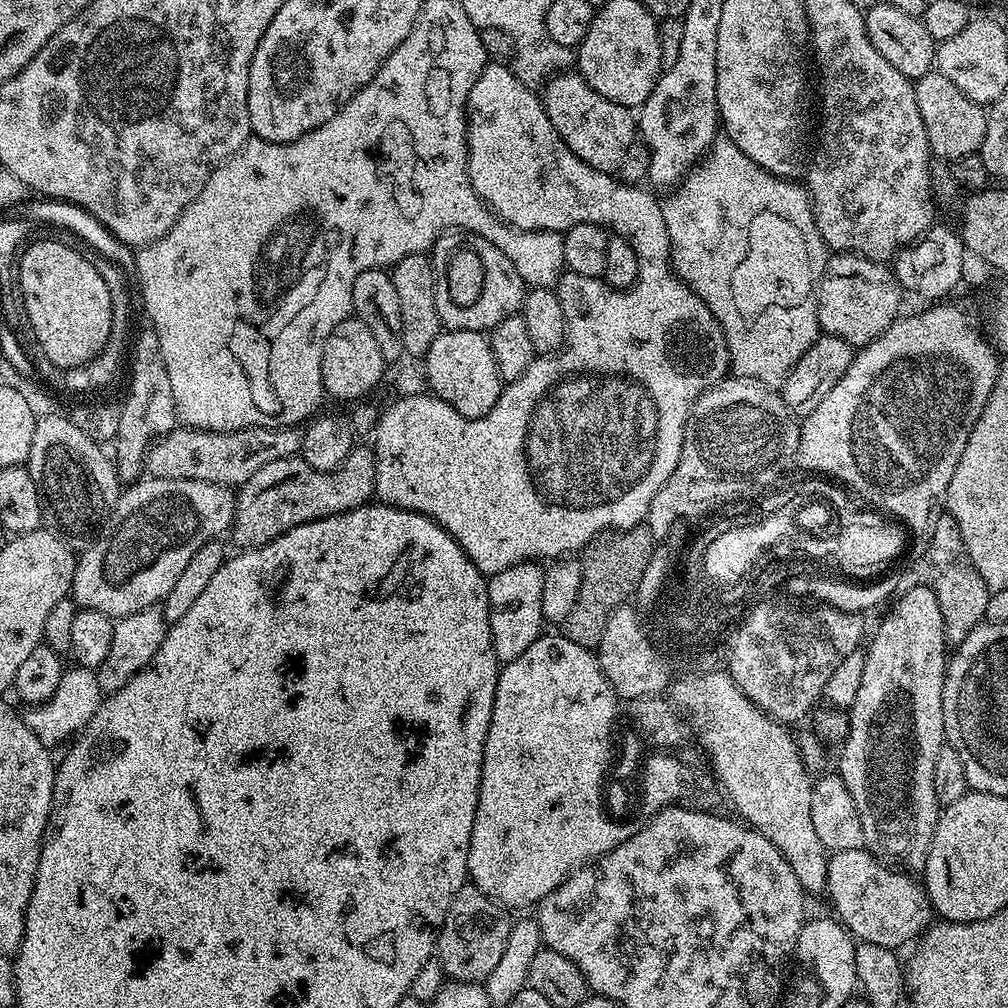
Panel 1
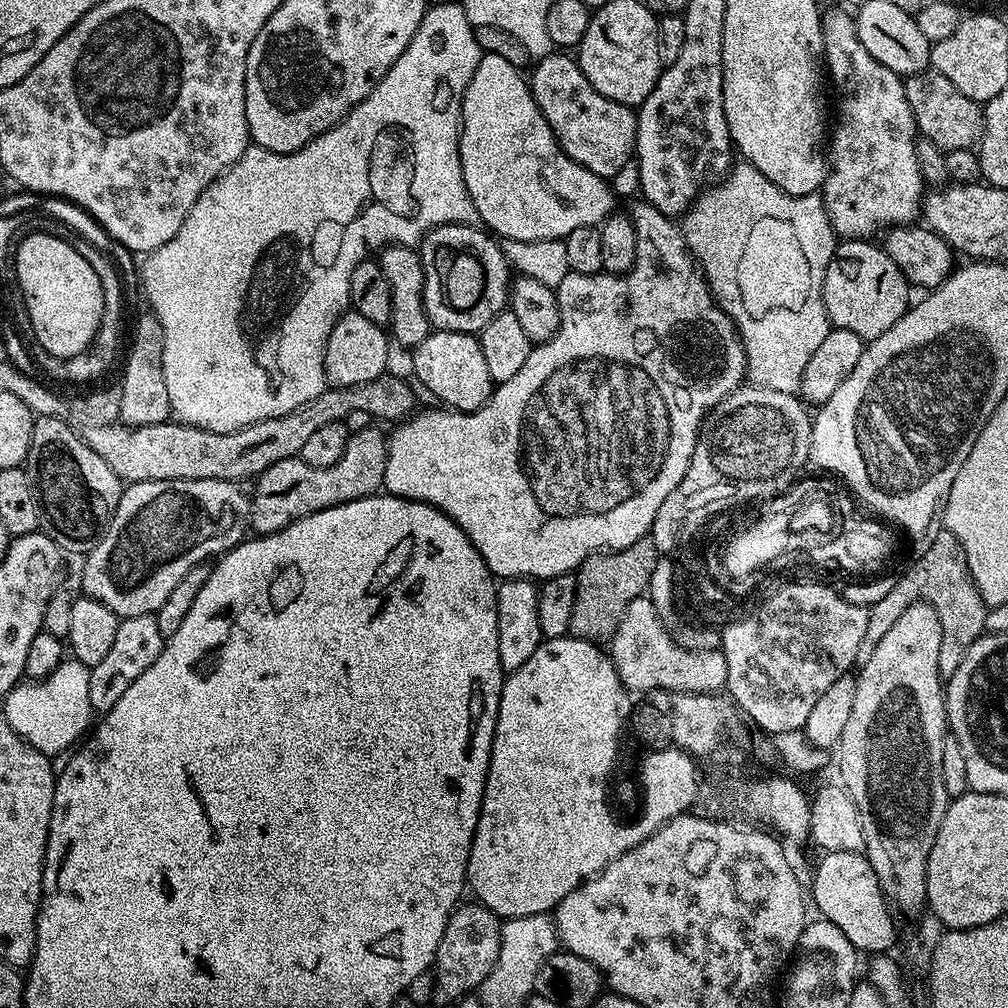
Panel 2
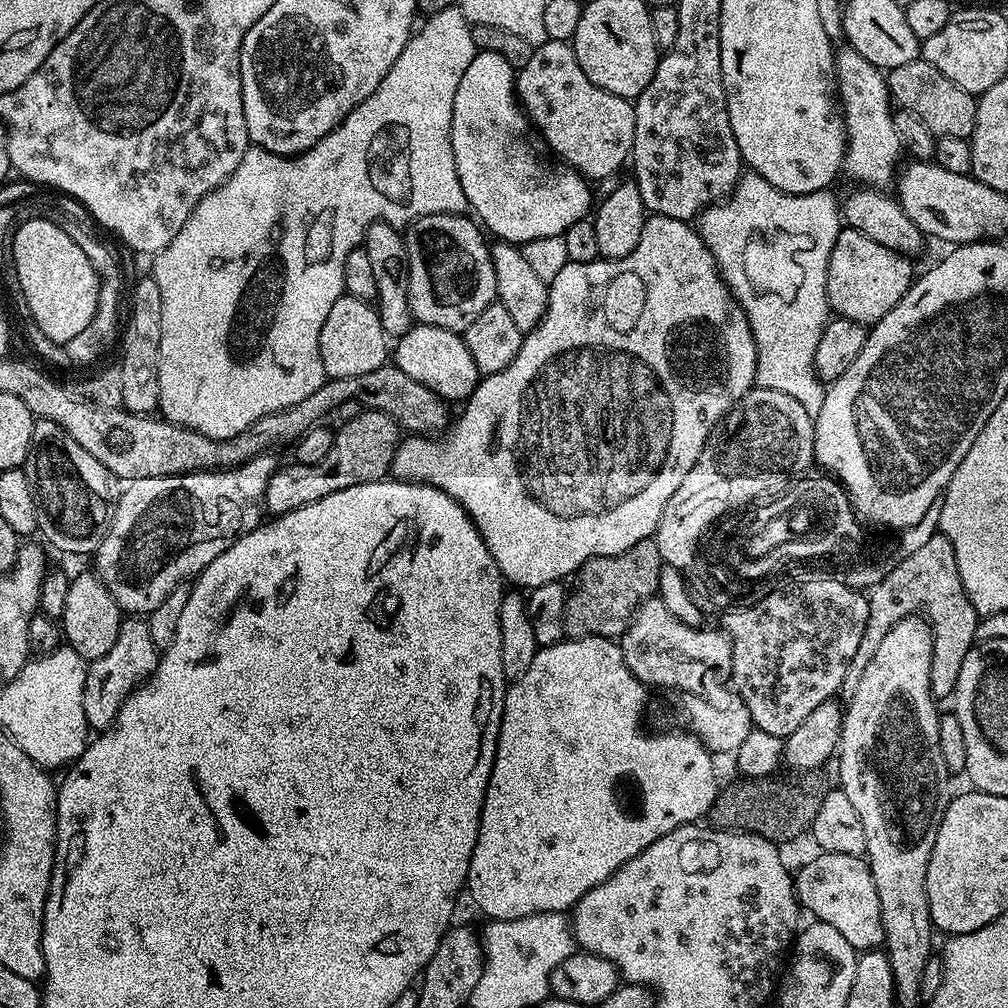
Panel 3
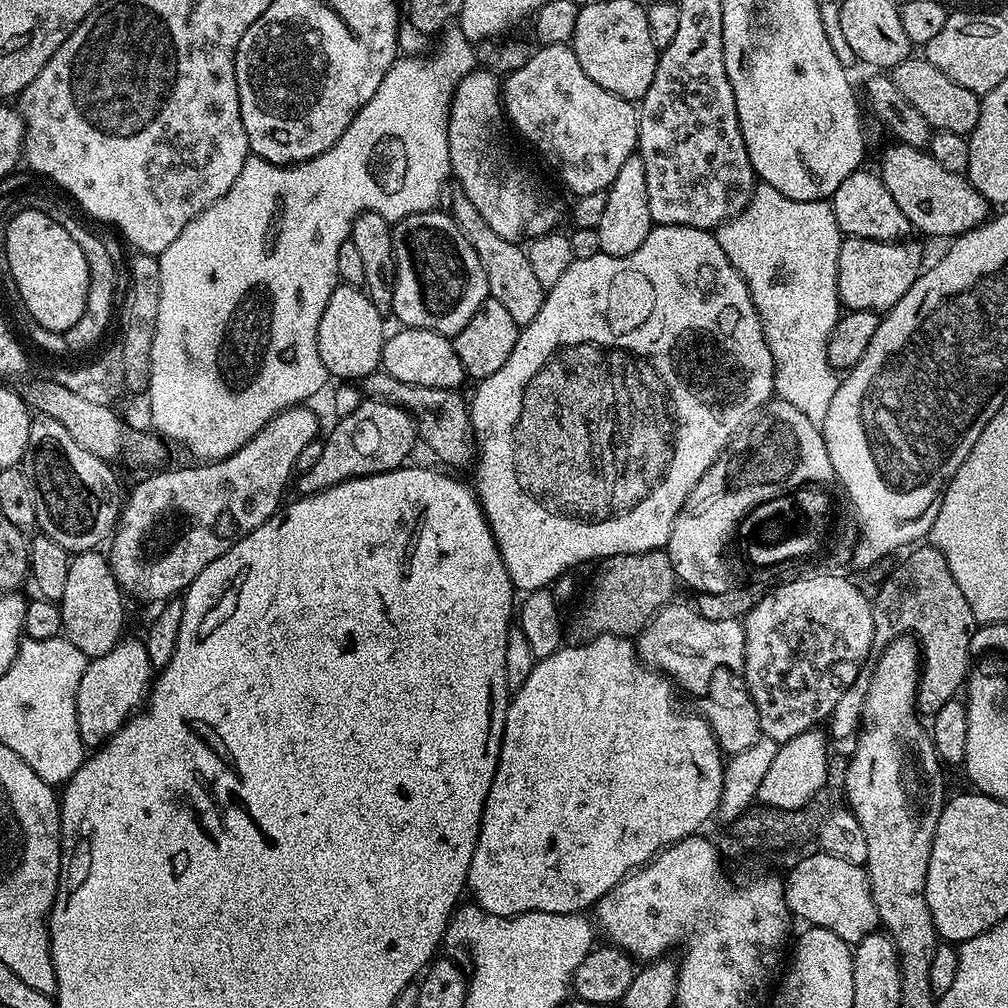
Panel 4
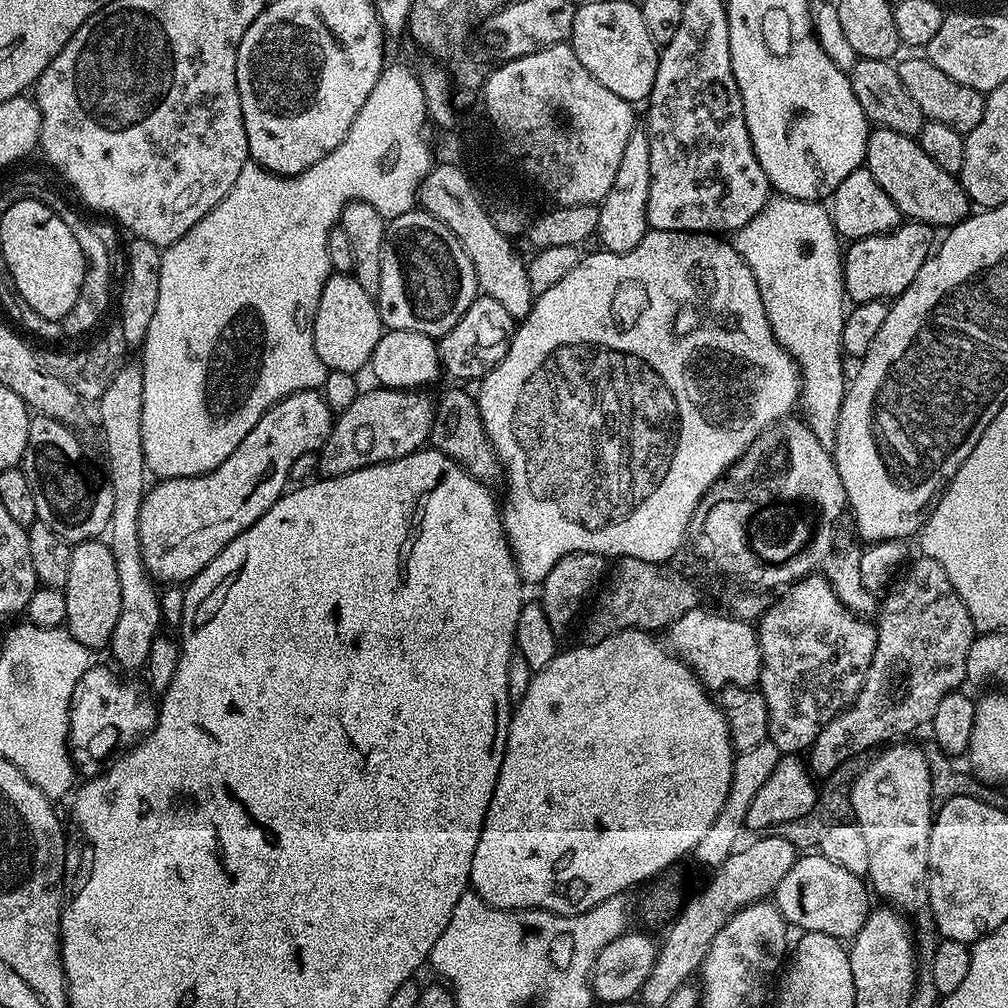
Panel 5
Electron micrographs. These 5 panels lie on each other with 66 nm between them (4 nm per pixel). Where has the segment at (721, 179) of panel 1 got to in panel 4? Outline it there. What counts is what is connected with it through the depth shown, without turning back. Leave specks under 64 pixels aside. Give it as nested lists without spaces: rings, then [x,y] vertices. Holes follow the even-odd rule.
[[[760,182],[745,208],[734,219],[715,229],[714,235],[718,246],[726,250],[726,258],[730,258],[732,265],[742,274],[754,306],[764,321],[764,336],[776,367],[775,395],[790,402],[790,406],[798,406],[810,422],[823,426],[830,402],[841,382],[837,369],[828,365],[828,343],[842,315],[838,294],[838,254],[842,233],[831,203],[828,200],[798,202],[786,198],[786,194],[778,194],[774,186]]]

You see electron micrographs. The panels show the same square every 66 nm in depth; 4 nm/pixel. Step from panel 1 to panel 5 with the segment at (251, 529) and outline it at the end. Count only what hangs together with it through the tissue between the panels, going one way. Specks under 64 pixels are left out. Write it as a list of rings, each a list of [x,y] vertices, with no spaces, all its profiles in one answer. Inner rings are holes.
[[[379,386],[373,389],[373,392],[361,391],[353,404],[335,417],[332,432],[318,453],[319,471],[325,477],[385,464],[418,452],[429,443],[436,406],[433,397],[427,396],[427,391]]]

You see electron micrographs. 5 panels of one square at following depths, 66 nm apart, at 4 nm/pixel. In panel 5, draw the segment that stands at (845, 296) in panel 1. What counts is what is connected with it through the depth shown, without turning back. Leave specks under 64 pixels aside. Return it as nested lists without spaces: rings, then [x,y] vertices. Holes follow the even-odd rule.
[[[901,223],[895,232],[881,232],[878,236],[867,236],[853,240],[842,256],[844,265],[844,290],[849,301],[865,304],[871,300],[891,301],[918,278],[918,270],[927,262],[934,248],[934,229],[930,224]]]

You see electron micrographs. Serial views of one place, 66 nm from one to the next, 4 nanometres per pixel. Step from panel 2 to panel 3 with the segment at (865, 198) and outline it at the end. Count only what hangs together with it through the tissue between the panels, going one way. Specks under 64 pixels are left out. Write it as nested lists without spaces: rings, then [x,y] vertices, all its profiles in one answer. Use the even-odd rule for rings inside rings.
[[[841,47],[836,57],[836,87],[838,99],[844,113],[844,133],[847,143],[844,145],[843,175],[856,180],[857,185],[869,188],[887,189],[887,184],[897,179],[901,167],[900,138],[894,128],[894,101],[888,90],[885,73],[875,68],[858,50]]]

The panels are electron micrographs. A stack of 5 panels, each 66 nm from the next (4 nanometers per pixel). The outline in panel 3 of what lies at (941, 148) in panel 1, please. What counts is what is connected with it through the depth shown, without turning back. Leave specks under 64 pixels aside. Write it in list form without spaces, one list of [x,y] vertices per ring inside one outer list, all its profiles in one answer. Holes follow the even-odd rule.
[[[917,58],[906,62],[906,66],[894,66],[887,69],[886,79],[893,101],[903,111],[922,118],[926,130],[930,130],[933,136],[962,138],[963,140],[971,137],[976,117],[977,97],[962,90],[962,86],[950,82],[950,78],[946,78],[946,74],[942,74],[942,70],[934,70],[934,66],[930,66],[930,62]]]

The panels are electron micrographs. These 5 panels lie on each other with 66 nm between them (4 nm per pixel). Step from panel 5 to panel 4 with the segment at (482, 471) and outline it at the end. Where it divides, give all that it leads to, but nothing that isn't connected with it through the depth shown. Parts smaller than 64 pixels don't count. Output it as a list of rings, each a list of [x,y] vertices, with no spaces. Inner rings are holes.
[[[382,370],[371,372],[362,381],[362,391],[369,400],[390,402],[394,406],[404,408],[416,422],[419,439],[428,443],[428,448],[441,460],[441,465],[452,468],[464,468],[477,459],[476,434],[472,431],[472,414],[470,404],[454,388],[431,388],[418,386],[410,382],[400,382]]]

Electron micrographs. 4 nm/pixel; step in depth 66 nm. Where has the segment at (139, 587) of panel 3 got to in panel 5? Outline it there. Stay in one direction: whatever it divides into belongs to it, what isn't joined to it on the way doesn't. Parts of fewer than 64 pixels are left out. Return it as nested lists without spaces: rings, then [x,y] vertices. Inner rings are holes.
[[[319,391],[295,392],[286,398],[282,398],[273,408],[266,410],[266,414],[262,414],[262,418],[256,423],[254,430],[250,430],[250,434],[246,434],[246,438],[242,438],[242,442],[238,442],[238,450],[234,450],[234,454],[230,454],[230,458],[226,458],[226,462],[222,462],[222,466],[218,466],[212,472],[207,472],[204,476],[173,476],[161,479],[156,482],[153,488],[151,485],[144,493],[144,501],[138,514],[138,538],[140,539],[140,553],[144,559],[144,565],[148,568],[148,574],[153,581],[161,582],[160,580],[165,580],[168,584],[181,583],[180,585],[191,582],[231,540],[238,538],[238,534],[242,534],[250,526],[254,526],[254,522],[258,522],[258,518],[262,518],[262,514],[266,514],[270,510],[270,506],[274,506],[276,499],[284,495],[294,460],[307,452],[319,453],[320,449],[324,447],[326,438],[332,432],[333,423],[333,410],[324,401],[323,395]]]

